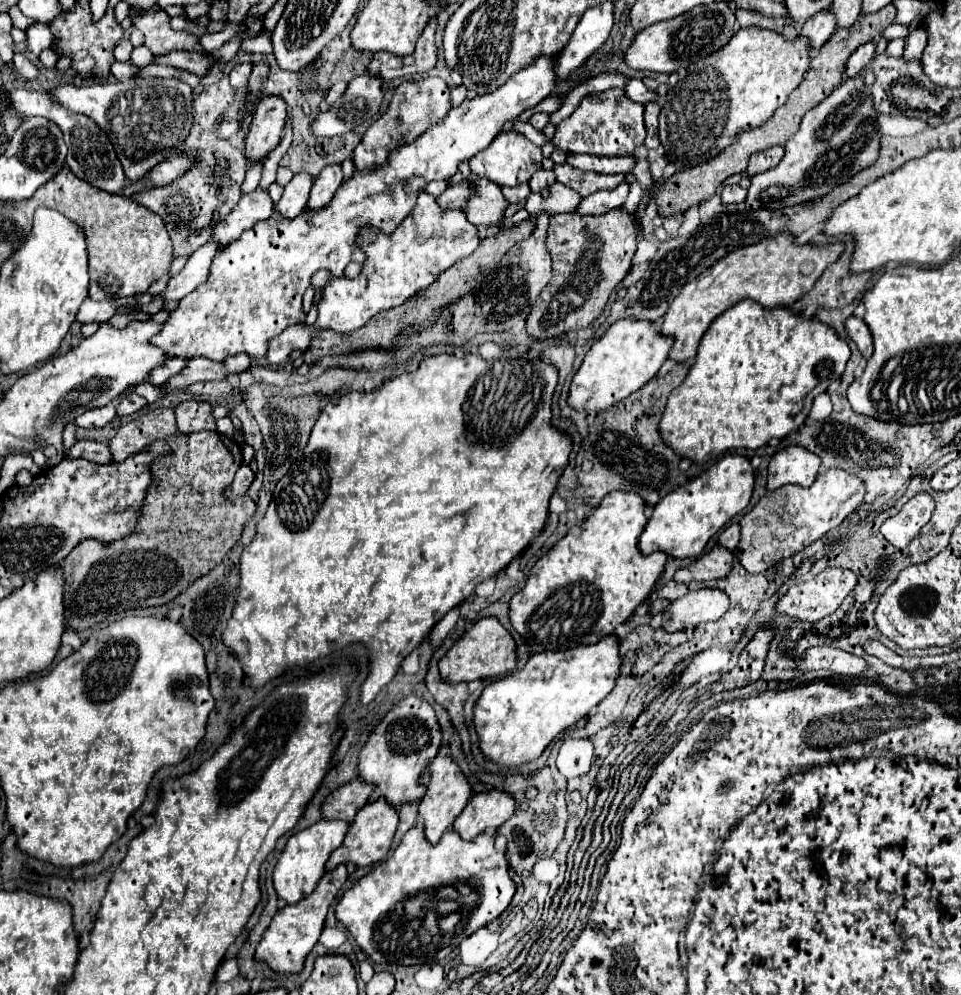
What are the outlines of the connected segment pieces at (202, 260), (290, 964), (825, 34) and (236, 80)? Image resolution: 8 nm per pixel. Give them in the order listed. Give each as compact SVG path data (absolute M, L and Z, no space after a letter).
M211 239L205 245L201 245L187 261L187 265L175 275L171 277L167 289L163 293L159 293L161 297L165 297L167 301L179 301L185 295L189 295L191 291L197 289L197 285L205 283L209 277L209 267L213 257L217 255L217 251L221 249L221 245Z
M339 865L337 869L333 869L333 871L325 873L325 877L321 877L321 881L317 883L317 889L309 897L301 899L297 905L281 907L255 949L255 961L265 963L273 973L279 973L279 975L301 973L307 953L315 947L315 943L321 935L327 909L333 903L335 895L339 893L341 885L347 881L347 875L349 875L347 867Z
M821 11L821 13L813 15L811 19L807 19L807 23L803 25L803 29L801 29L799 35L803 35L803 37L809 39L811 49L819 49L833 35L835 27L837 27L835 17L831 13Z
M239 63L239 65L235 65L235 67L231 69L231 73L229 73L229 83L231 83L231 87L233 87L233 89L245 87L245 85L247 85L247 79L249 79L249 75L251 75L251 69L253 69L251 63Z

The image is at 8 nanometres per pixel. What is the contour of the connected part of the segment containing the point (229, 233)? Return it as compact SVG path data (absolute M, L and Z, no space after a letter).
M257 187L253 193L241 197L241 201L233 207L233 211L225 217L225 221L213 227L213 237L221 245L229 245L239 239L243 231L251 229L257 221L263 221L271 215L271 197L267 189Z

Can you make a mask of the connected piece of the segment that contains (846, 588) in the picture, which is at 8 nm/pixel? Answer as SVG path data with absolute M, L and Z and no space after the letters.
M833 567L833 569L825 569L821 571L817 577L813 577L807 583L795 585L791 587L775 605L775 613L787 615L787 617L799 617L801 621L819 621L827 615L831 615L841 603L843 599L853 591L853 587L857 585L857 575L849 569L841 569L841 567Z

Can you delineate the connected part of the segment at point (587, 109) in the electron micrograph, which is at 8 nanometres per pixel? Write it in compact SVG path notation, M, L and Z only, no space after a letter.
M609 89L603 93L587 95L573 111L573 115L557 125L557 133L551 141L565 153L589 153L607 157L633 155L633 149L645 141L643 105L627 99L623 89Z

